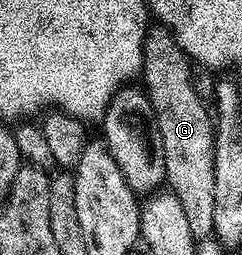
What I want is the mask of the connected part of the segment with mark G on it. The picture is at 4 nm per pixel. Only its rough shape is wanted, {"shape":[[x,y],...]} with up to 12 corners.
{"shape":[[158,23],[141,85],[165,147],[165,185],[189,231],[214,234],[213,113],[193,62]]}

